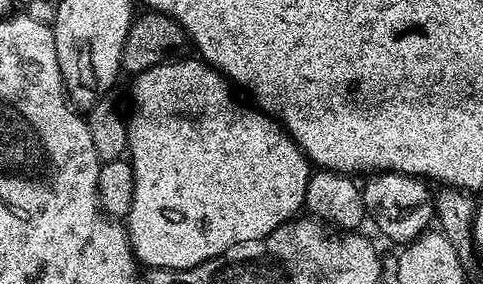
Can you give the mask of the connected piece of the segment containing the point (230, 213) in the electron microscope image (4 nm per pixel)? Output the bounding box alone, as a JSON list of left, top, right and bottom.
[124,56,312,268]

